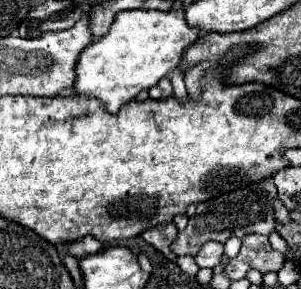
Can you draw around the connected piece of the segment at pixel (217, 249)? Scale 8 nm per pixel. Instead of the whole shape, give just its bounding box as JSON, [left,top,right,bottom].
[195,243,223,267]

